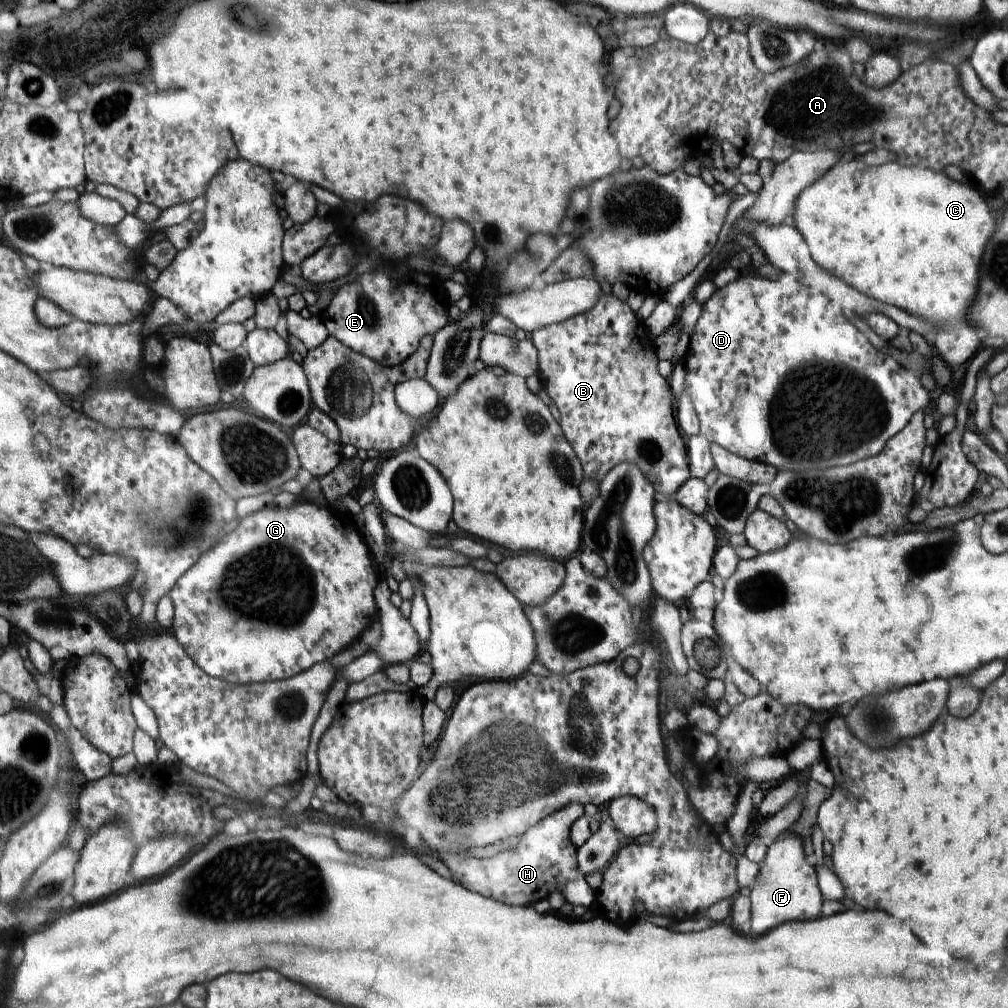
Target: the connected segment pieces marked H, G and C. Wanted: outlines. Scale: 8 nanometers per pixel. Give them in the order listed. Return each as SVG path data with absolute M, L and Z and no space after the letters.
M580 803L565 806L537 822L524 834L524 838L518 838L518 842L510 848L504 848L490 858L450 853L441 854L441 858L454 881L478 894L486 894L486 898L498 898L498 902L510 902L512 906L528 906L540 898L546 899L548 880L552 880L552 872L556 872L554 890L564 895L572 906L589 908L596 903L596 892L586 882L580 863L576 862L576 848L572 841L572 826L582 818L582 814Z
M310 502L302 504L294 503L285 509L276 505L269 505L262 510L253 512L249 516L241 519L238 528L225 534L221 542L213 546L206 554L196 562L192 569L178 580L176 586L170 590L175 615L171 628L177 641L181 643L185 650L193 657L206 674L232 684L248 684L248 682L268 682L284 681L295 674L304 672L318 663L328 661L335 654L351 647L354 640L360 636L362 630L372 627L372 624L381 617L376 610L374 602L378 580L376 580L376 570L372 568L374 562L370 558L370 552L366 550L366 544L360 540L360 534L354 526L346 526L334 512L328 508L318 508L318 505Z
M855 158L850 162L841 163L838 161L830 170L827 170L820 179L812 186L805 188L798 196L793 206L792 216L797 224L797 229L804 236L809 246L813 258L822 268L826 269L831 275L837 276L837 282L847 282L862 294L880 302L901 307L902 310L910 314L922 317L937 328L936 341L934 342L936 352L950 366L960 366L968 362L976 352L979 352L980 340L976 336L976 330L968 326L966 322L966 312L970 310L974 296L976 296L976 284L978 284L978 264L984 252L984 246L988 238L992 236L996 222L990 216L990 210L982 196L978 196L976 190L972 190L966 184L954 182L948 178L944 172L932 172L924 168L910 168L910 166L900 166L898 162L884 163L882 166L866 165L863 158Z

